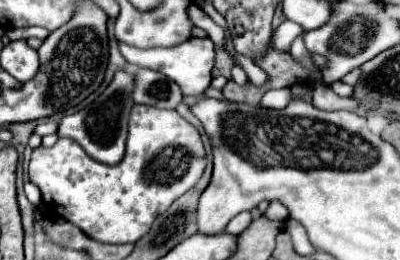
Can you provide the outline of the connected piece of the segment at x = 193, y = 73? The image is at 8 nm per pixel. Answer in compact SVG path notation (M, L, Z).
M191 38L185 44L179 44L177 48L149 48L149 50L133 48L129 44L119 42L119 52L129 64L135 64L139 68L153 68L171 78L173 82L177 82L183 90L183 96L203 94L205 88L209 86L211 70L215 66L215 46L209 38Z

